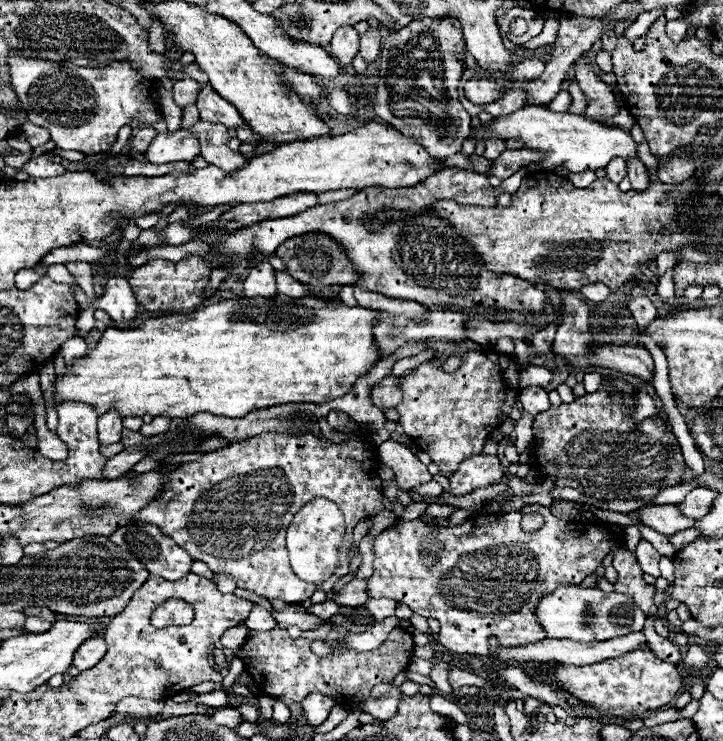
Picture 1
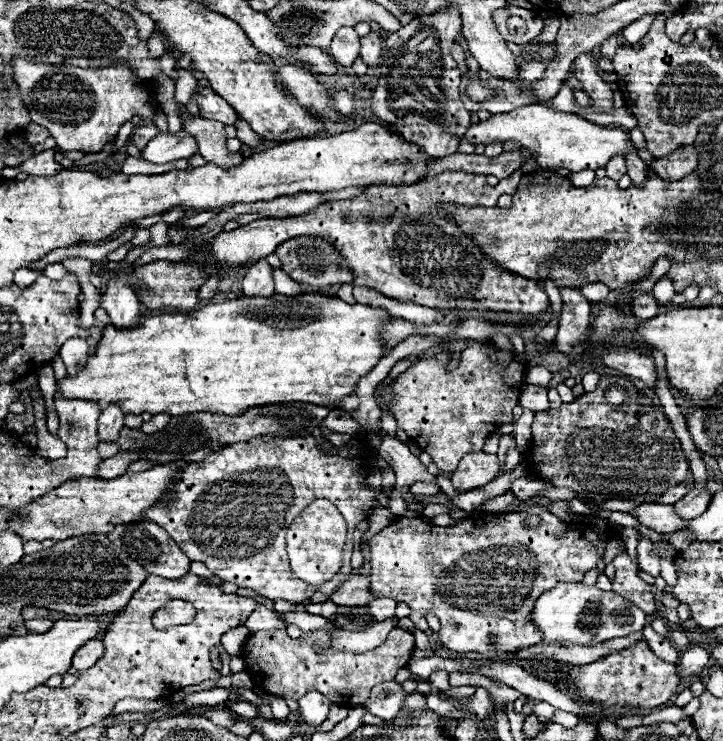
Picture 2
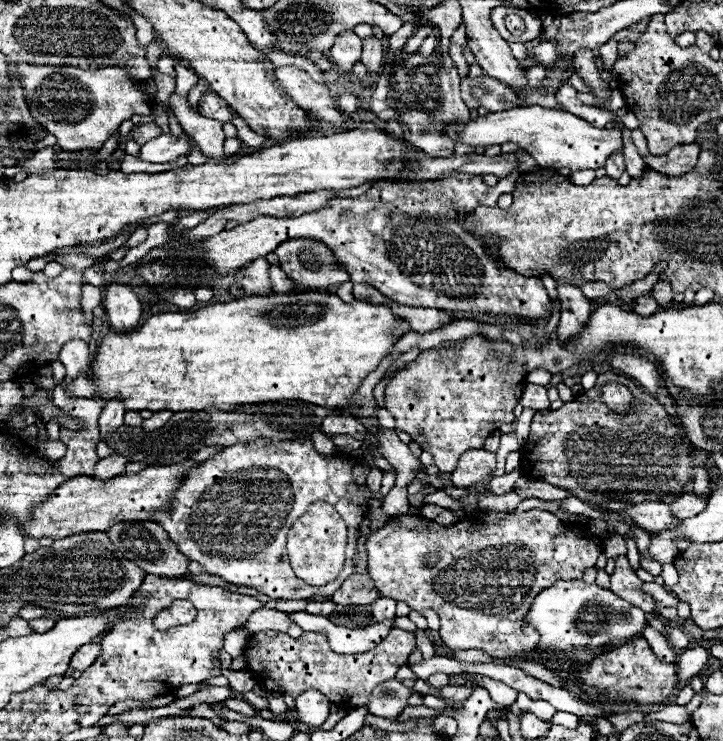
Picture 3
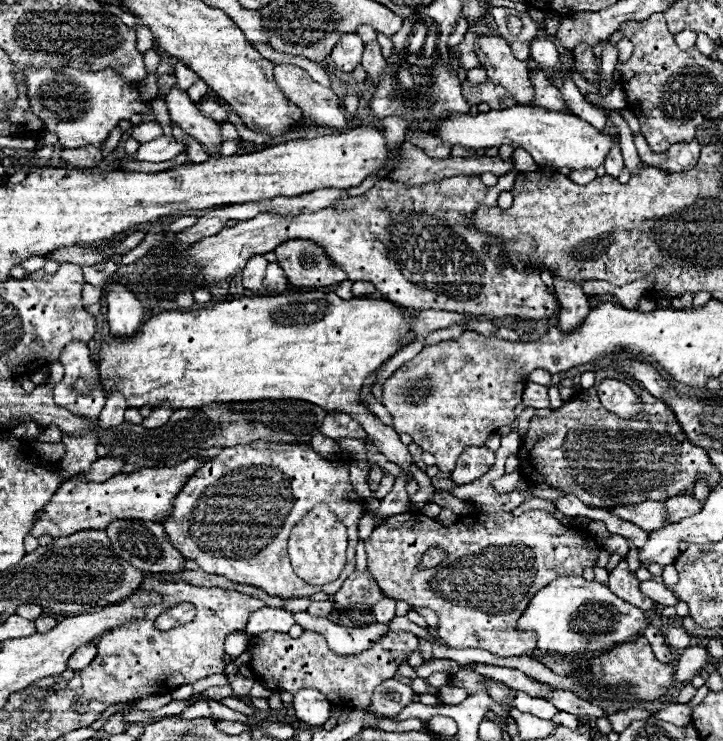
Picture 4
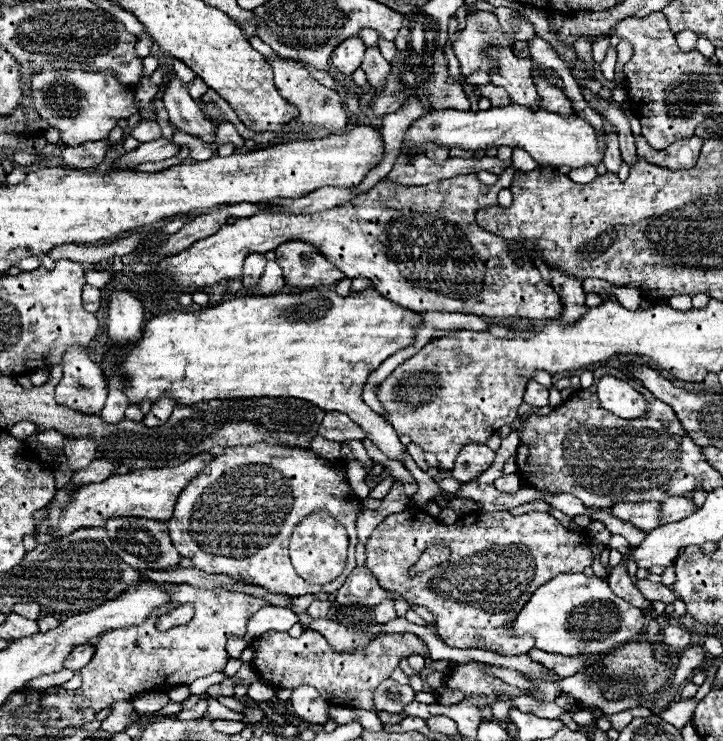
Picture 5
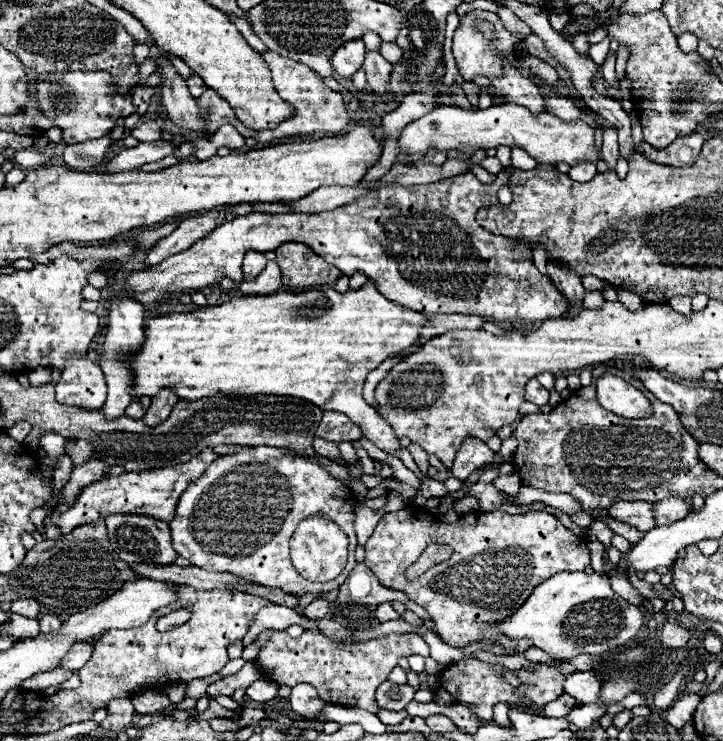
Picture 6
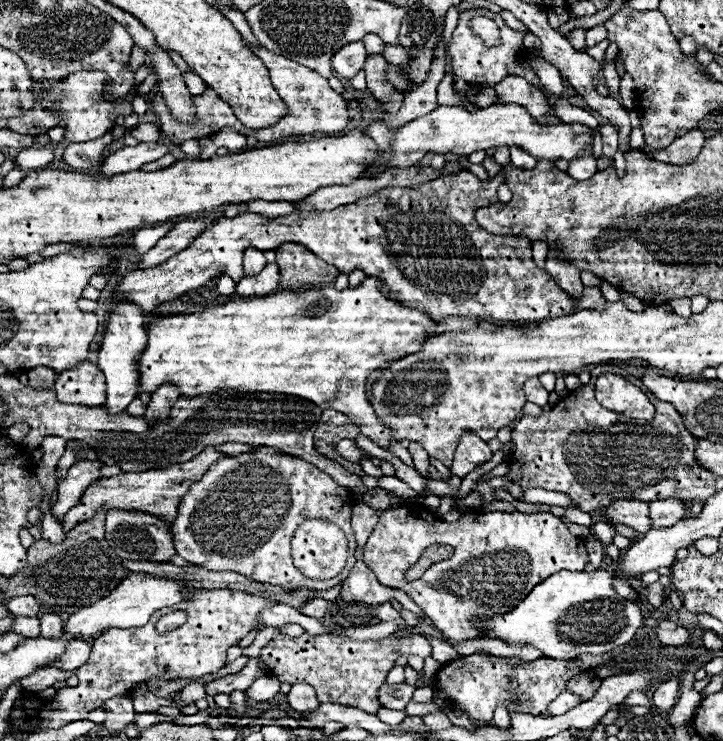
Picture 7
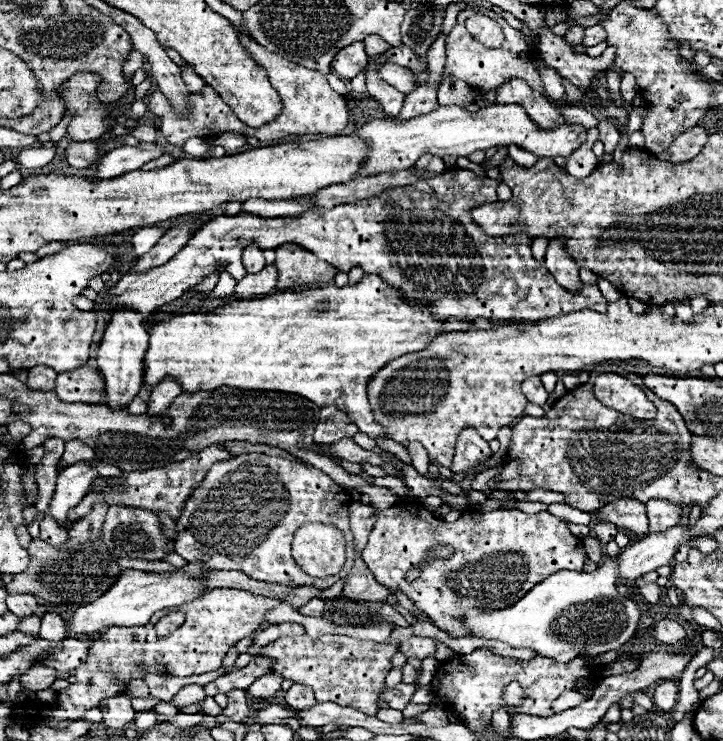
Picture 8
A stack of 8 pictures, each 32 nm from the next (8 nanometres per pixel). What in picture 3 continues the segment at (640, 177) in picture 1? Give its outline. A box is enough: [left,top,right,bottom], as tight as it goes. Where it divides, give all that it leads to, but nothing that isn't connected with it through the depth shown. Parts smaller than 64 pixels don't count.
[618,124,646,180]

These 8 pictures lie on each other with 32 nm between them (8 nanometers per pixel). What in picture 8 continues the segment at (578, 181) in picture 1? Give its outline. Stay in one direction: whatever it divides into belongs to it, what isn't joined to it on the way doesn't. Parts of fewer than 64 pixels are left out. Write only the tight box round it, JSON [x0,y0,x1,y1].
[566,128,598,178]

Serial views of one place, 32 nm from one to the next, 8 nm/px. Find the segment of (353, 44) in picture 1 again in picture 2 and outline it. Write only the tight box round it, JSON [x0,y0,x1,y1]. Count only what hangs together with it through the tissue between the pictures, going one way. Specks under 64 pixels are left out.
[330,28,360,68]

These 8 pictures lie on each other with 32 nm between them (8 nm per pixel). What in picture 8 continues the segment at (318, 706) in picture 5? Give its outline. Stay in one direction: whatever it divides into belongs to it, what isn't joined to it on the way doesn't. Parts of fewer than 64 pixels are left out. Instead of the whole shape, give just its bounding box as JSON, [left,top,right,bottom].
[284,684,316,710]

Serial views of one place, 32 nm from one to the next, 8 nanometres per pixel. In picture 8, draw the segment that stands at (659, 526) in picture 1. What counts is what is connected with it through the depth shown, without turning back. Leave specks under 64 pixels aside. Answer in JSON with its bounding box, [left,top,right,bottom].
[598,498,648,534]

